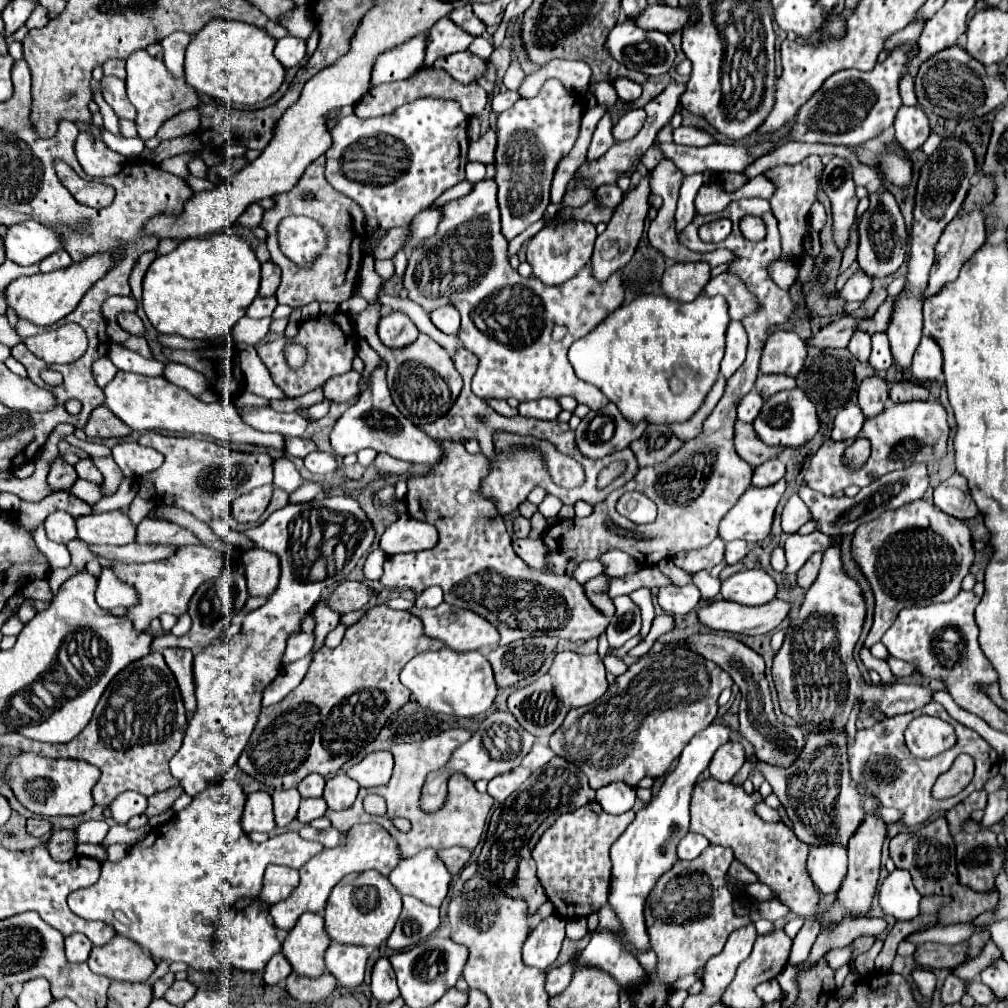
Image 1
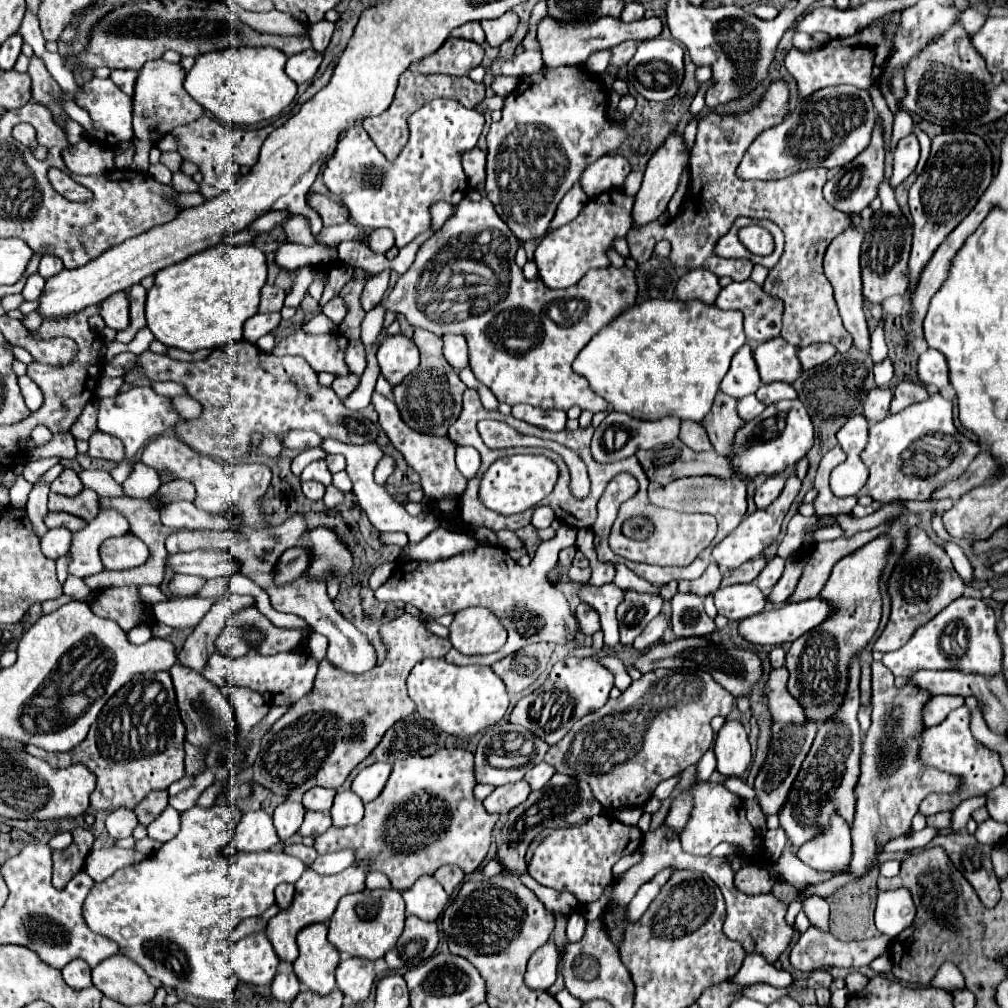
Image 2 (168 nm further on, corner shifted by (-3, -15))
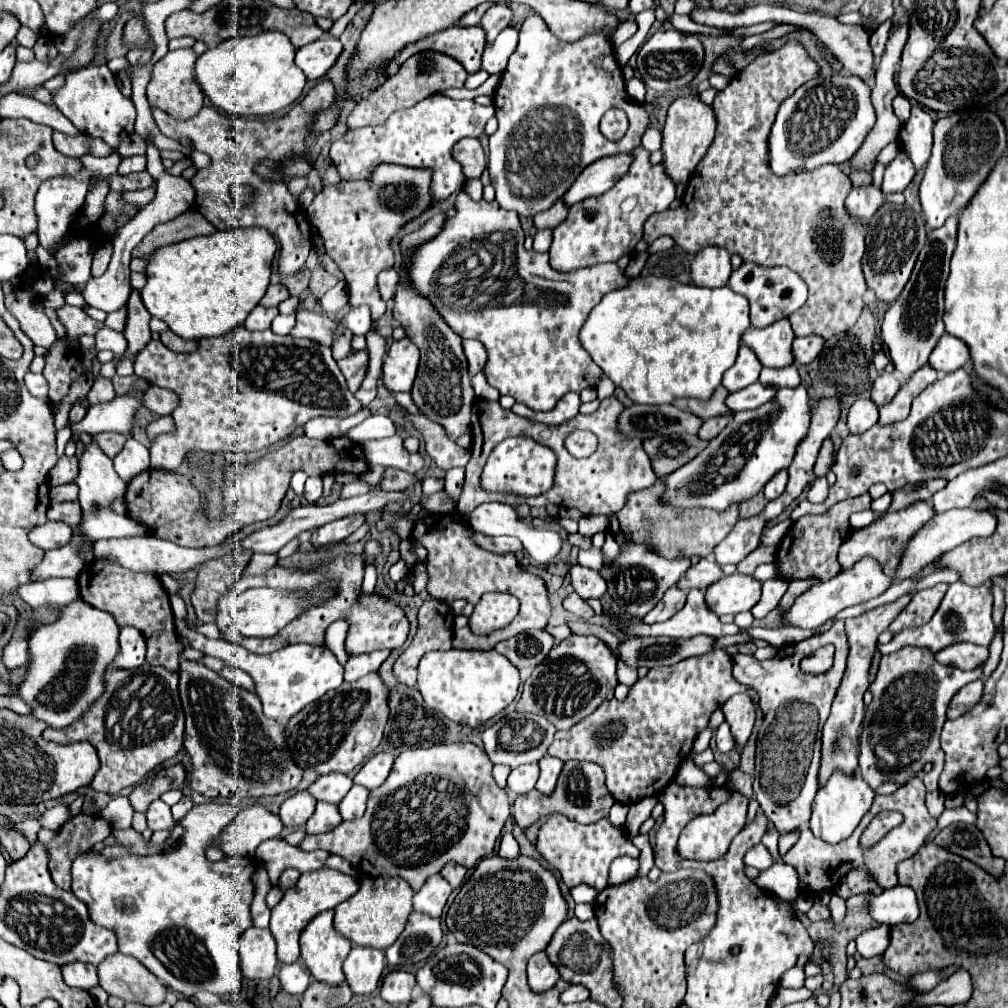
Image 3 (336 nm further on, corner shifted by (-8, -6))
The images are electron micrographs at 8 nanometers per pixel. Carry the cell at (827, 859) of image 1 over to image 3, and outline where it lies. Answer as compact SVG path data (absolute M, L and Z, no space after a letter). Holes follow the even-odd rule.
M834 770L834 774L828 778L828 782L818 790L814 802L812 802L812 818L810 818L810 830L820 836L826 842L842 842L846 840L854 828L860 824L862 816L872 806L872 794L874 790L866 784L866 780L858 774L846 774L842 770Z

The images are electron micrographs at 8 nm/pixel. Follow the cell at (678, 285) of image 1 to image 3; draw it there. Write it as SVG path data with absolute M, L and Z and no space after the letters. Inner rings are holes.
M706 246L692 260L692 280L696 286L722 288L728 284L730 272L730 252L720 246Z

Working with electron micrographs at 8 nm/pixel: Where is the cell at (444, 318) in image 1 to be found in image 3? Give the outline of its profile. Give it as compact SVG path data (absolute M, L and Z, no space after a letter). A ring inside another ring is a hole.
M464 340L464 354L468 358L468 364L470 364L470 376L478 374L484 370L486 366L486 360L488 360L488 354L484 350L484 344L482 342L476 342L476 340Z

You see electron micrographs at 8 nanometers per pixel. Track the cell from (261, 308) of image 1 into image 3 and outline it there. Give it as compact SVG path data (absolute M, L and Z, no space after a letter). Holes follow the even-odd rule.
M256 306L250 314L248 320L244 320L244 326L248 330L266 330L270 328L272 320L278 316L278 308L264 308L264 306Z

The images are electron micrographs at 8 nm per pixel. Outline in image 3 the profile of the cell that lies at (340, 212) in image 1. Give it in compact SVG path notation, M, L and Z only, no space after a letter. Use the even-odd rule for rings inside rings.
M338 282L332 290L328 290L320 300L320 306L326 314L334 316L336 312L340 312L344 306L348 306L348 288L344 282Z

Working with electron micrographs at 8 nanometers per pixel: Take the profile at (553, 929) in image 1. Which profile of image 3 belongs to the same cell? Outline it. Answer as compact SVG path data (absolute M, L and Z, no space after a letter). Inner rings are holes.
M544 952L534 954L530 958L530 962L528 962L528 986L532 992L540 994L540 992L554 988L558 978L560 978L558 970L548 962L548 956Z

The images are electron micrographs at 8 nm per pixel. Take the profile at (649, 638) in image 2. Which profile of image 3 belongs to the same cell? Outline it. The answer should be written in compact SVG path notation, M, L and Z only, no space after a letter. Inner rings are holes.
M672 586L664 592L662 600L656 604L654 610L650 610L646 616L644 616L644 622L646 624L654 624L654 622L664 622L668 618L672 618L682 606L686 604L686 592L682 592L680 588Z

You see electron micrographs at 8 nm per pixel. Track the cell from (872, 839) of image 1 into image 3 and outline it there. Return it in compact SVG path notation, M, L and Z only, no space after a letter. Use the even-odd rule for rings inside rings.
M904 646L898 652L892 652L888 656L882 656L878 674L874 682L870 684L870 692L874 694L874 700L866 706L866 716L862 722L862 734L860 734L860 764L858 770L864 774L864 778L912 778L920 776L926 778L926 788L936 790L938 776L944 768L944 752L940 748L940 732L946 722L946 710L952 700L952 696L966 684L978 680L982 676L982 664L974 670L960 670L954 666L940 664L934 654L928 648L918 646ZM924 762L932 762L932 770L926 774L920 768Z

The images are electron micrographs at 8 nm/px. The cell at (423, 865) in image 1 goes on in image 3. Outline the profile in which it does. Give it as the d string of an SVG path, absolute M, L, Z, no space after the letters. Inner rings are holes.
M436 874L428 878L426 884L414 894L414 910L422 914L430 914L432 918L440 918L450 892L452 886L440 874Z

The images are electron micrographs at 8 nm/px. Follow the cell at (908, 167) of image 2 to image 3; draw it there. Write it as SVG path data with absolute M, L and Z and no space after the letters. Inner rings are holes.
M898 152L898 156L886 166L884 172L884 182L882 182L882 194L894 194L894 192L904 192L904 188L912 182L914 170L912 162L908 162L908 154Z

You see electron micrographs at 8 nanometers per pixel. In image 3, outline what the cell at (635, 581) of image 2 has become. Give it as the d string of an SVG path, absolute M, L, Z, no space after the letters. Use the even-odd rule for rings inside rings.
M608 528L608 530L606 530L606 542L604 542L604 548L602 548L602 550L604 550L604 556L606 556L606 558L614 558L614 556L618 554L618 548L620 548L620 544L616 542L616 536L614 536L612 530Z

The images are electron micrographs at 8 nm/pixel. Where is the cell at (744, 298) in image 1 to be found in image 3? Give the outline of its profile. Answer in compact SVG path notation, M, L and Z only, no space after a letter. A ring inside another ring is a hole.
M742 262L742 266L732 272L728 286L748 298L750 322L754 328L764 328L776 320L788 318L792 312L802 308L808 298L806 282L786 266L760 266L756 262Z

